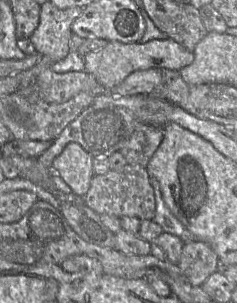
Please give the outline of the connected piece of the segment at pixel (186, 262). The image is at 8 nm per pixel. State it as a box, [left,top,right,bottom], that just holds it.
[177,241,219,286]

